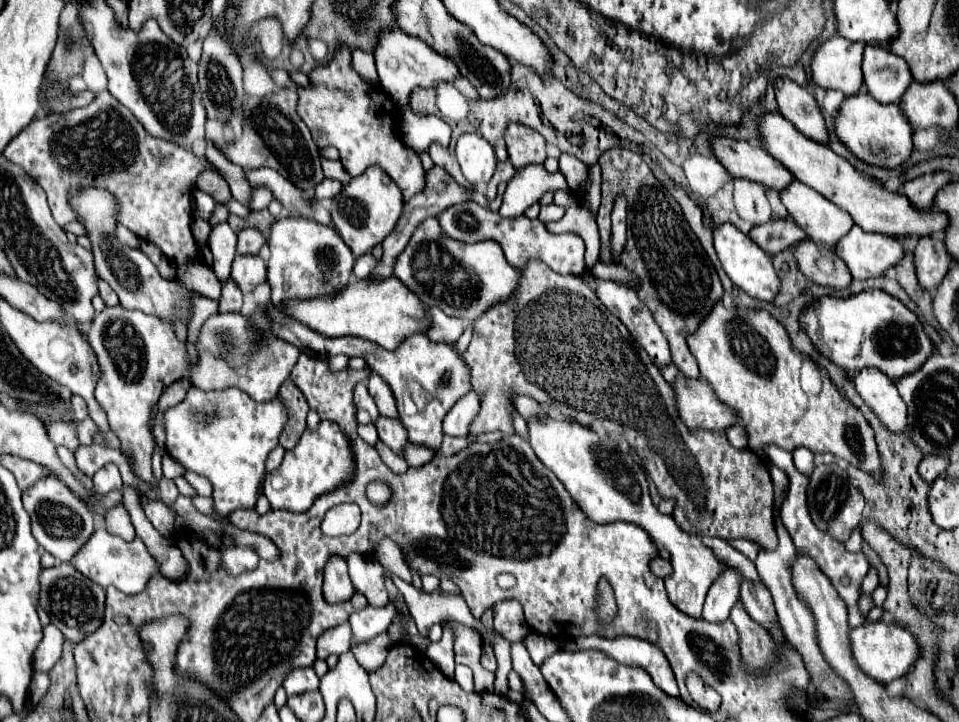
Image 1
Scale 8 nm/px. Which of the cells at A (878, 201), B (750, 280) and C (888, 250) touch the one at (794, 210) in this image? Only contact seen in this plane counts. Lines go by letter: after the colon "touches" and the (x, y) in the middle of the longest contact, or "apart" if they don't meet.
A: touches (826, 199)
B: apart
C: touches (843, 236)

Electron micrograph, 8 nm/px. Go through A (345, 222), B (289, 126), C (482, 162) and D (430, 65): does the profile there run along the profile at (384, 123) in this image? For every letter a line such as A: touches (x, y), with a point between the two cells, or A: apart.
A: touches (388, 176)
B: touches (304, 121)
C: apart
D: touches (390, 98)

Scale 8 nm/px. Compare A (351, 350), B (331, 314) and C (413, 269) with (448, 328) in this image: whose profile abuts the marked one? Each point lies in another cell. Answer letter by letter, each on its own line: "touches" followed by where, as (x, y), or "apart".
A: touches (438, 342)
B: touches (431, 319)
C: touches (448, 314)

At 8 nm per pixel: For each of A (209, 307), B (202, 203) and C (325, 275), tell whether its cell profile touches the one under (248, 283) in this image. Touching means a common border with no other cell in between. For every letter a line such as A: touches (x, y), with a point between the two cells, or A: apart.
A: apart
B: apart
C: touches (265, 270)

